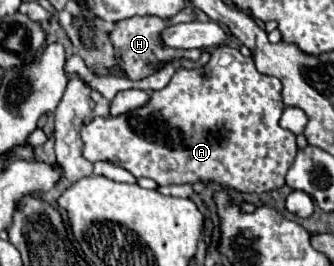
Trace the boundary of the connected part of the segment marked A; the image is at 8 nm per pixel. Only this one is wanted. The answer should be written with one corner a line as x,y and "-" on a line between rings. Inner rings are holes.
219,46
215,48
211,60
201,66
201,68
179,68
173,78
169,80
169,84
161,90
155,90
149,94
149,102
143,108
135,108
135,112
127,112
121,116
107,116
107,118
93,118
89,124
85,124
81,128
81,138
85,142
85,150
83,156
89,162
97,162
97,160
105,160
117,166
127,168
133,176
137,178
151,178
155,180
159,186
169,186
169,184
195,184
195,182
205,182
205,184
219,184
231,192
247,192
247,194
263,194
263,192
271,192
271,190
279,190
285,186
285,176
287,170
291,168
295,154
297,154
297,136
293,132
287,132
285,128
279,126
279,116
283,114
283,98
281,98
281,80
275,76
267,76
261,74
255,68
253,58
243,56
237,48
229,48
229,46

